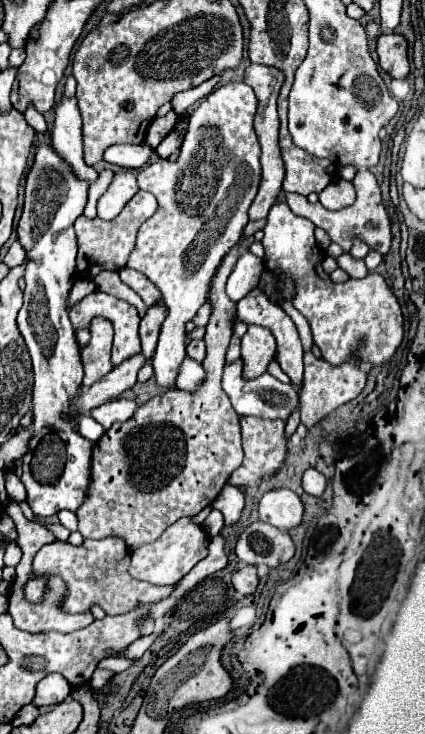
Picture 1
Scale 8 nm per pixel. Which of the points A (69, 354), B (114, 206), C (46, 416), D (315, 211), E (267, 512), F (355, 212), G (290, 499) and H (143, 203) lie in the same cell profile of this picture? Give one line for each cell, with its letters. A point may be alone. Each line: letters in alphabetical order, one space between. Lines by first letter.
A C
B
D F
E G
H

